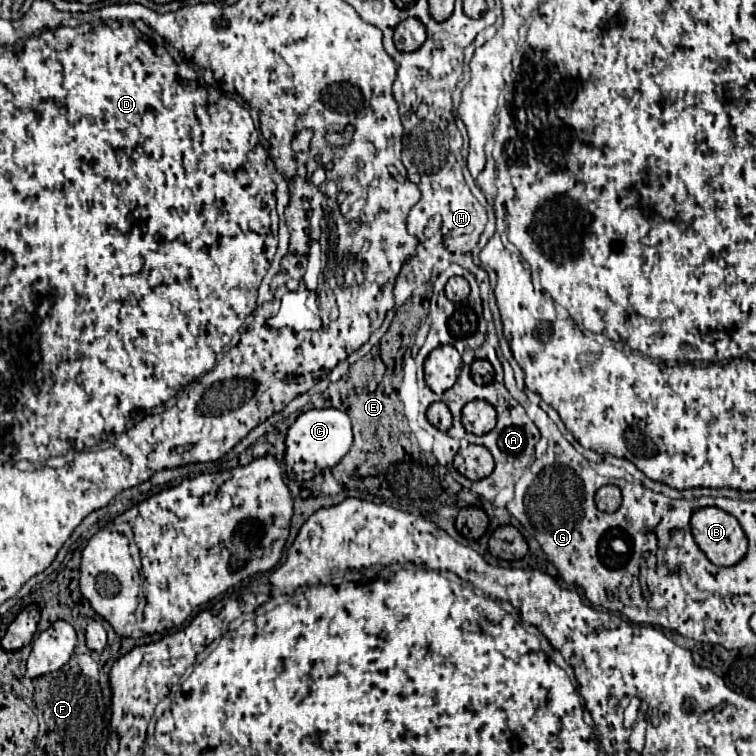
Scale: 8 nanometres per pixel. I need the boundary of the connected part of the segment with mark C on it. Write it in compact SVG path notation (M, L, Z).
M314 408L302 412L286 438L286 470L292 480L310 480L322 470L334 468L352 446L350 416L336 408Z

